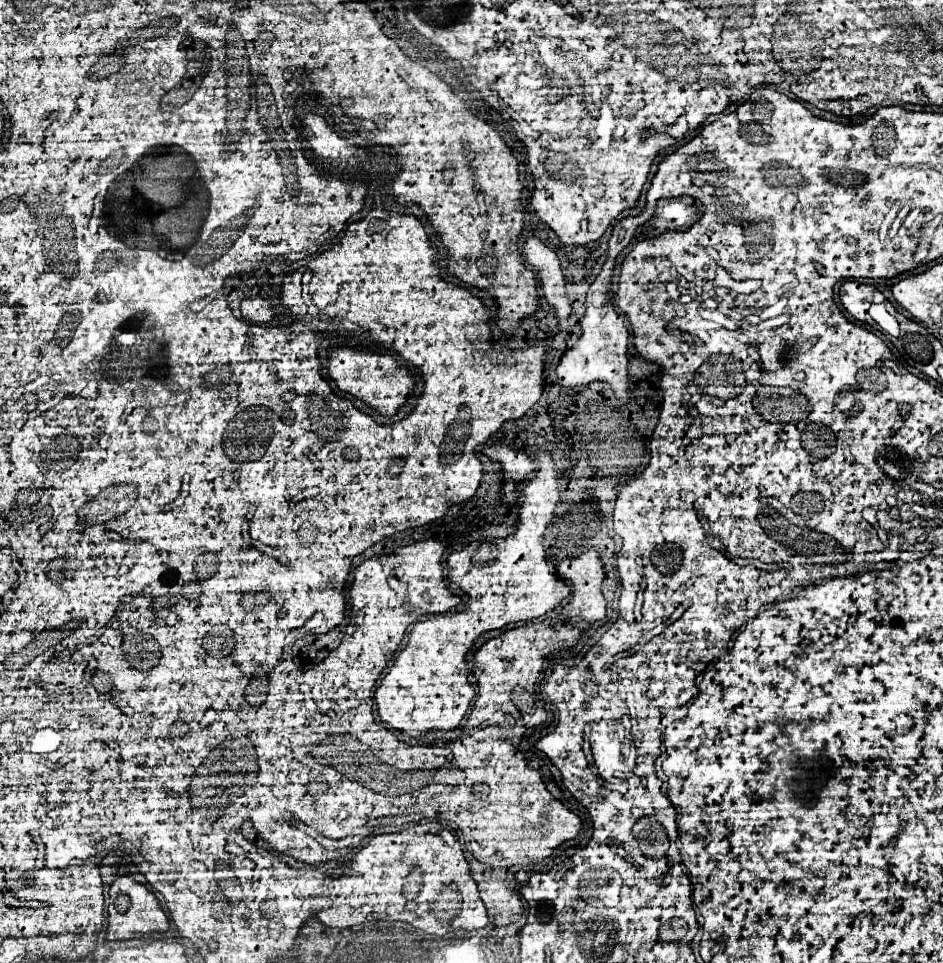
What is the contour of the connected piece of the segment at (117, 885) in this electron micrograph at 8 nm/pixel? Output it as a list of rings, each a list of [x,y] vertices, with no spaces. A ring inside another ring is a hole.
[[[118,876],[116,882],[110,886],[110,900],[108,900],[108,940],[118,942],[118,940],[132,940],[138,938],[140,934],[152,934],[152,932],[168,932],[170,930],[170,922],[164,914],[164,910],[160,908],[156,896],[144,886],[138,884],[132,876]],[[118,894],[128,894],[130,896],[130,910],[126,914],[116,912],[114,908],[114,900]]]

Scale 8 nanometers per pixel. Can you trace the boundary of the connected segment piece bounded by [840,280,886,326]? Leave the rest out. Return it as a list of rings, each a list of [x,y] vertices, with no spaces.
[[[854,280],[842,284],[840,300],[842,300],[842,306],[846,308],[848,314],[852,314],[856,320],[871,326],[874,324],[874,320],[870,318],[868,308],[876,302],[886,302],[884,294],[878,288],[868,286],[868,284],[858,284]]]

